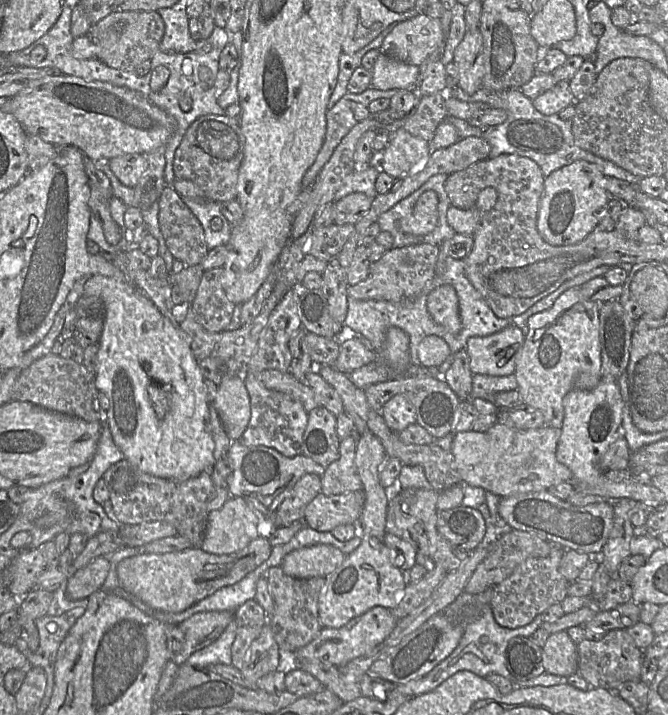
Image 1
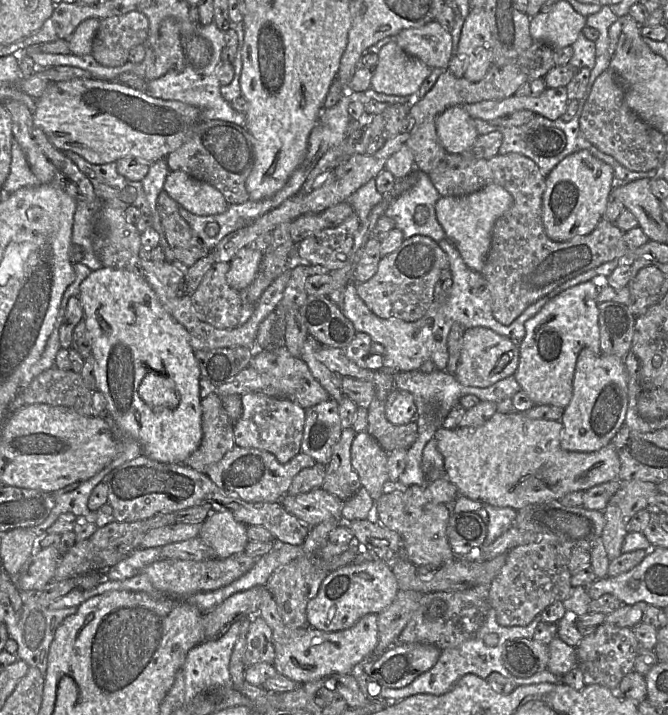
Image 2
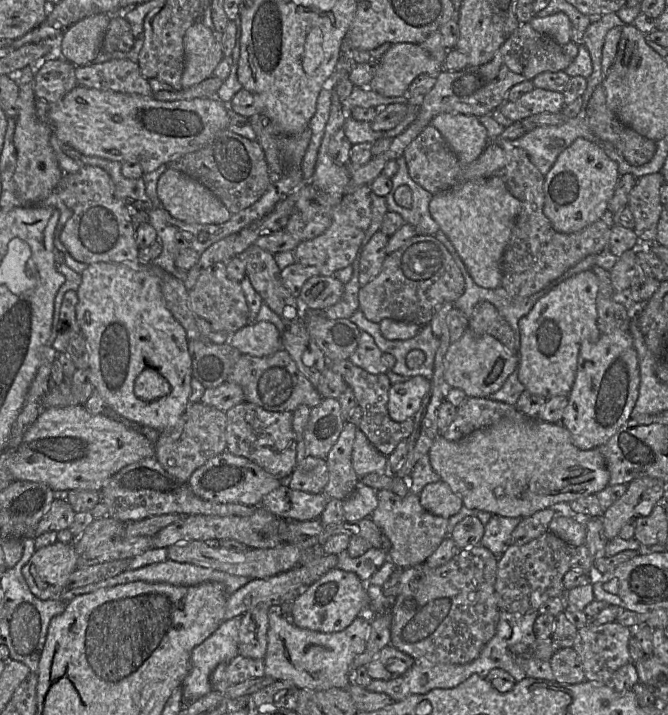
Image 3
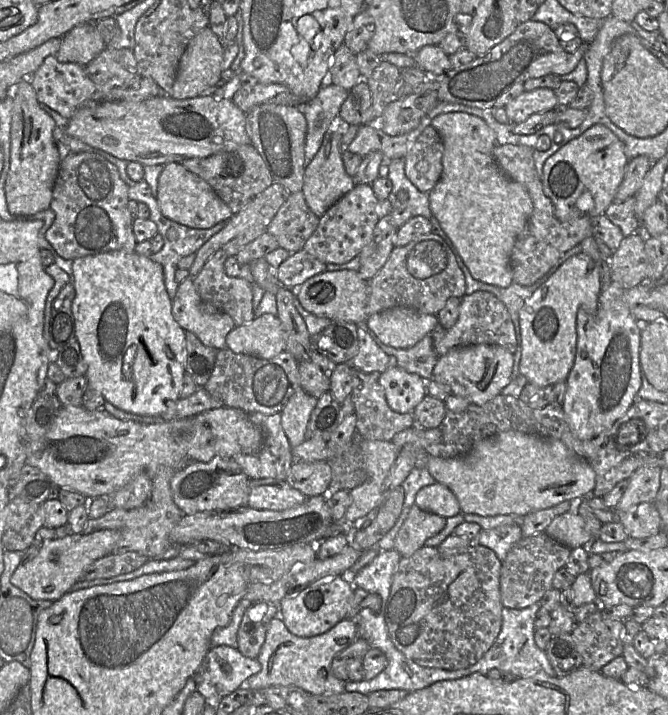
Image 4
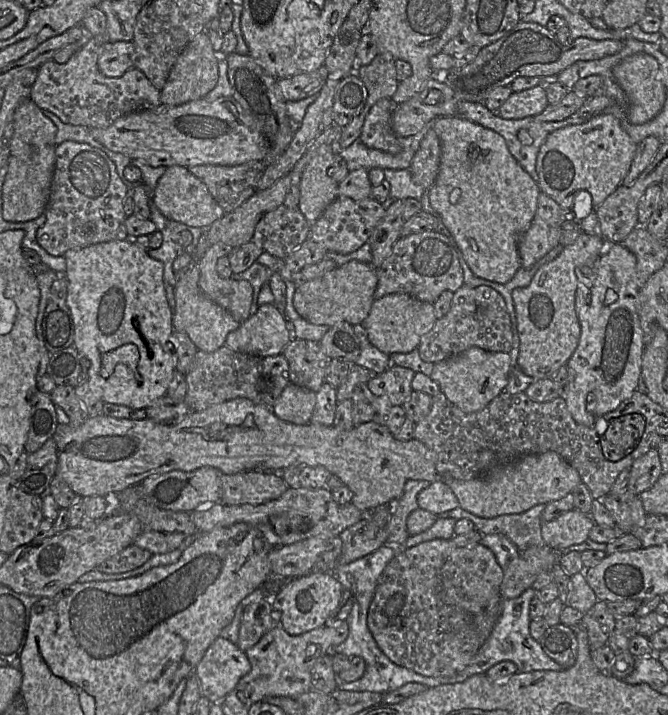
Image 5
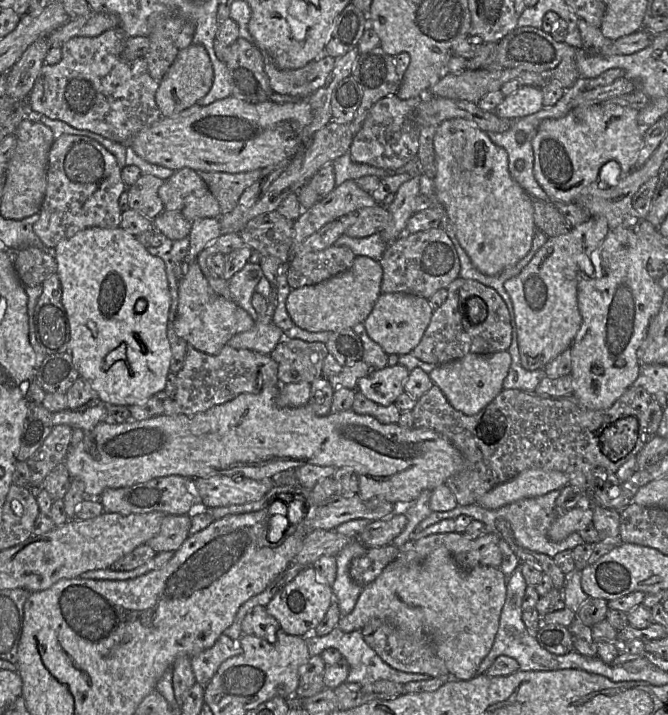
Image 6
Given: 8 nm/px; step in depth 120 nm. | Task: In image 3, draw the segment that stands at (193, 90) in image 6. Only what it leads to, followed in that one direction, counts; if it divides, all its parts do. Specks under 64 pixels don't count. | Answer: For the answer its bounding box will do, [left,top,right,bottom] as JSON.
[182,21,224,88]

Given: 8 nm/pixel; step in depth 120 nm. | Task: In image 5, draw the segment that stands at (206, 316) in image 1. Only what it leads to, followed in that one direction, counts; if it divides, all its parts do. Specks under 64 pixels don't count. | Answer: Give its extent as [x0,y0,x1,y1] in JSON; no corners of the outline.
[197,242,253,322]

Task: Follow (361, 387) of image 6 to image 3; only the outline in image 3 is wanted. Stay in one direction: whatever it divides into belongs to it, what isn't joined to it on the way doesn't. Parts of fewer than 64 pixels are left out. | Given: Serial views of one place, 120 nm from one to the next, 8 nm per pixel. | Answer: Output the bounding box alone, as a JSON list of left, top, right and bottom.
[387,376,430,422]

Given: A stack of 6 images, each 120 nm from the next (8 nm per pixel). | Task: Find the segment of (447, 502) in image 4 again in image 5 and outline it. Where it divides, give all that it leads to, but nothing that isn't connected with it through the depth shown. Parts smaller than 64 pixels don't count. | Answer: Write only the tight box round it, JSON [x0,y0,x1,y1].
[417,478,460,515]

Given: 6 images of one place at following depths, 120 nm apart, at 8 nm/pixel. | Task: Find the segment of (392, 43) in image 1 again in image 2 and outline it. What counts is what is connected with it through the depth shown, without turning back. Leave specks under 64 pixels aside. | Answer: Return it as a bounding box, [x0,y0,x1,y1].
[394,20,452,70]

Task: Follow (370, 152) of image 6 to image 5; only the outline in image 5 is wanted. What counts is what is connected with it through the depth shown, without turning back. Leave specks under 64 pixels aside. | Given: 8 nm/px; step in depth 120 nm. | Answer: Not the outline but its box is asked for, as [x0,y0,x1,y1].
[359,98,401,154]

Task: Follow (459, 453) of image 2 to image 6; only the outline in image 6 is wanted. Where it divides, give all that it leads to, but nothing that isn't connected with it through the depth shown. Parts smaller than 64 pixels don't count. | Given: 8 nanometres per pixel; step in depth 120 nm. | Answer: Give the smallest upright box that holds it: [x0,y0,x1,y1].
[477,468,568,509]

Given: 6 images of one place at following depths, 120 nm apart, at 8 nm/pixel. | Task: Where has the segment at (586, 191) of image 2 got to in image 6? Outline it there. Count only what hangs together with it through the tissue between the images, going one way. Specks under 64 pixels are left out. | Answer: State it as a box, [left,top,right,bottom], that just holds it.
[532,101,644,203]

